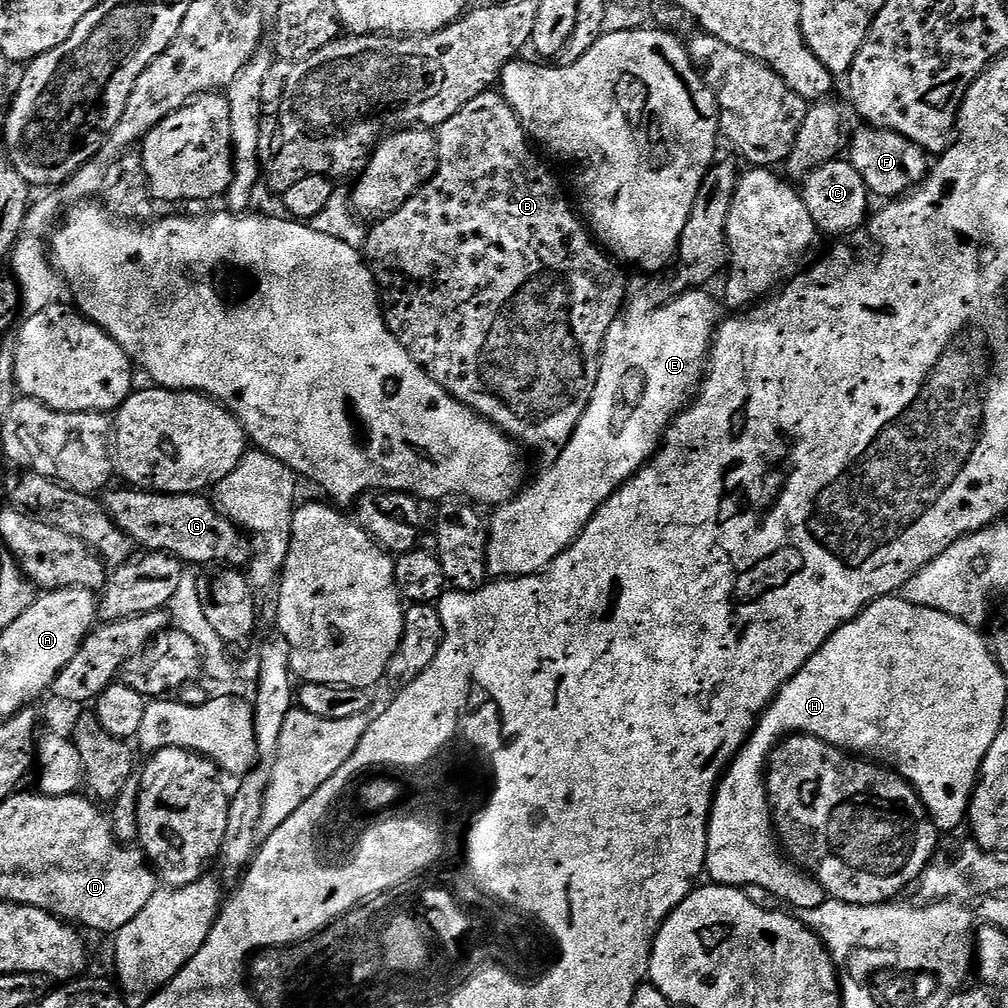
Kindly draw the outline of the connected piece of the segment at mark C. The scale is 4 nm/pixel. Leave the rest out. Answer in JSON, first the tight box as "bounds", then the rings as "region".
{"bounds":[802,158,870,238],"region":[[[837,158],[818,166],[809,176],[803,177],[802,195],[806,202],[806,210],[810,210],[810,218],[814,218],[817,229],[828,236],[848,238],[851,232],[865,227],[870,219],[868,200],[870,193],[866,182],[862,182],[862,174],[854,170],[854,166],[846,158]]]}

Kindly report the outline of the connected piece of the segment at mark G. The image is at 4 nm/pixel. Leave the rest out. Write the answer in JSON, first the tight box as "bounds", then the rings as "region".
{"bounds":[102,486,254,569],"region":[[[120,486],[117,492],[108,490],[103,493],[102,503],[110,518],[132,539],[133,545],[149,552],[168,552],[177,556],[185,565],[204,564],[203,566],[227,566],[243,569],[254,555],[254,544],[251,539],[231,520],[224,515],[215,503],[204,494],[178,494],[171,496],[165,492],[146,492],[131,486]]]}

